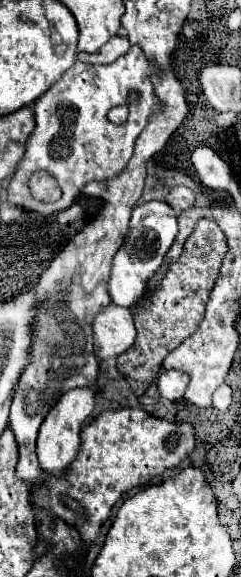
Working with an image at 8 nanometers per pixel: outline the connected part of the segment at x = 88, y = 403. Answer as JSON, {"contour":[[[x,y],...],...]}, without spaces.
{"contour":[[[75,388],[71,392],[65,392],[59,398],[59,402],[49,410],[49,414],[45,416],[39,428],[39,438],[37,438],[37,458],[39,458],[39,466],[43,472],[55,478],[67,472],[69,464],[75,460],[79,452],[79,446],[81,446],[79,434],[81,434],[83,422],[93,412],[93,404],[95,404],[95,396],[89,388]]]}

